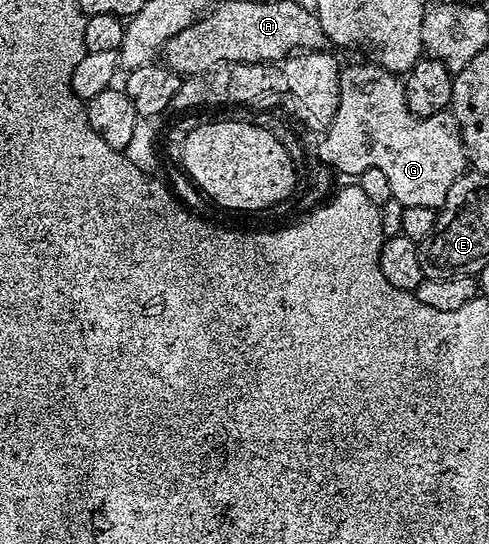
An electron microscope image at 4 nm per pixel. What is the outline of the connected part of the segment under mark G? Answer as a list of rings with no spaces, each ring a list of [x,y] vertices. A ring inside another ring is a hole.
[[[366,60],[340,69],[337,116],[333,116],[324,134],[317,150],[324,164],[351,176],[358,176],[365,168],[381,168],[389,180],[391,197],[403,206],[438,211],[449,196],[449,188],[469,166],[455,115],[444,112],[419,118],[409,112],[404,79]]]

